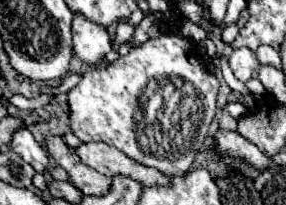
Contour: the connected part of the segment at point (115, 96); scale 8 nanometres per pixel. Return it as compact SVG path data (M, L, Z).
M170 26L164 34L150 38L140 48L120 56L116 62L100 64L98 68L86 72L68 92L70 126L80 140L106 142L108 146L126 152L126 156L138 160L140 164L154 166L168 176L184 176L208 136L208 126L216 112L216 94L218 78L198 60L192 40L180 36L176 28Z

